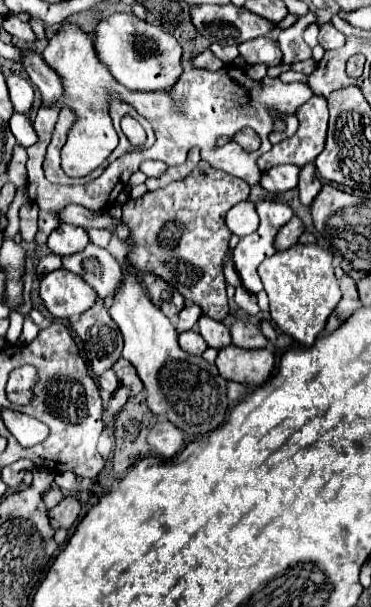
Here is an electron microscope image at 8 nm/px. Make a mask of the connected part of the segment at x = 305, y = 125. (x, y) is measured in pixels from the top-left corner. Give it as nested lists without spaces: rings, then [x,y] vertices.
[[[314,95],[308,103],[298,107],[296,117],[300,121],[298,131],[290,139],[276,143],[268,153],[258,159],[258,167],[262,173],[268,173],[272,167],[284,163],[304,167],[322,153],[328,127],[326,99]]]

